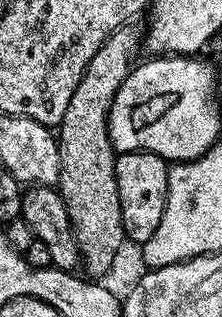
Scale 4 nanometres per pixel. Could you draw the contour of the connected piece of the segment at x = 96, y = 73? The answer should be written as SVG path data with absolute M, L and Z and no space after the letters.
M136 23L120 25L108 36L106 43L98 47L94 59L90 59L78 87L74 87L74 95L70 95L70 107L66 107L66 115L62 115L58 126L58 192L66 203L66 215L70 215L72 230L80 245L83 272L92 279L103 278L103 273L111 271L120 253L120 244L126 241L122 227L122 203L118 203L118 154L112 148L108 112L118 87L122 87L126 75L134 68L136 52L141 52L145 36L145 30L141 26L139 29Z

